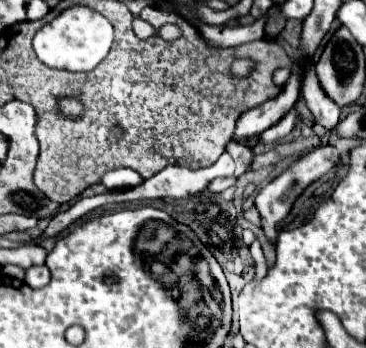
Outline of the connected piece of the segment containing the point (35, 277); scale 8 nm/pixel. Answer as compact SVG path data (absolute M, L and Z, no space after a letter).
M41 265L41 267L29 267L25 271L25 283L29 287L35 287L35 289L45 287L49 283L49 269L45 265Z

